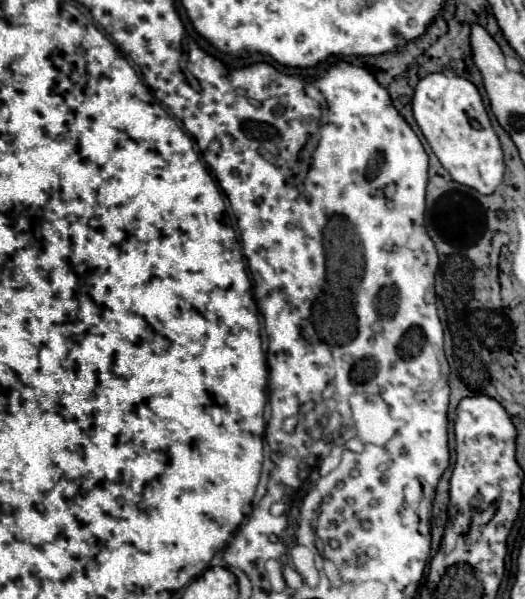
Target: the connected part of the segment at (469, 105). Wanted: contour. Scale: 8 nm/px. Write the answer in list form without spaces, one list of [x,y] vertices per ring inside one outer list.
[[[430,73],[414,89],[412,111],[428,145],[454,181],[482,195],[494,193],[504,177],[504,157],[478,89],[464,77]]]

